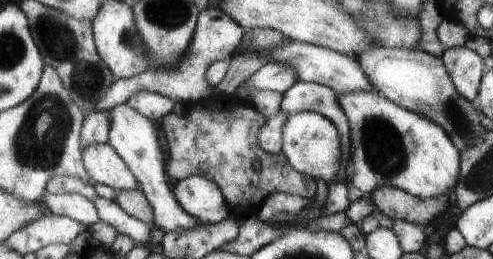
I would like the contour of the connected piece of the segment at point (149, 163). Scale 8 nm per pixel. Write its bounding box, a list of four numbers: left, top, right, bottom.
[108,102,208,232]

